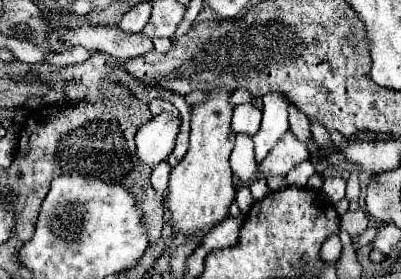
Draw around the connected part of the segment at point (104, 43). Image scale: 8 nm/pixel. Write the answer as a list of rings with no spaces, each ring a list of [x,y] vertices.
[[[82,26],[76,30],[68,30],[62,38],[62,44],[68,48],[84,46],[86,50],[110,54],[122,60],[142,56],[154,48],[152,38],[148,38],[146,34],[126,34],[118,26]]]

